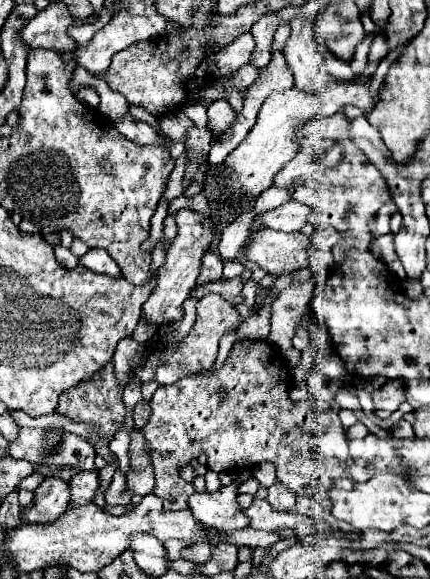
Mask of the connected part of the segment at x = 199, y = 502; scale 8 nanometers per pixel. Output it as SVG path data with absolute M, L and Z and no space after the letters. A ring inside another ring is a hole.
M237 483L221 487L217 493L195 493L189 497L189 507L197 521L207 527L215 527L219 531L245 529L249 526L249 517L239 509L235 499Z

